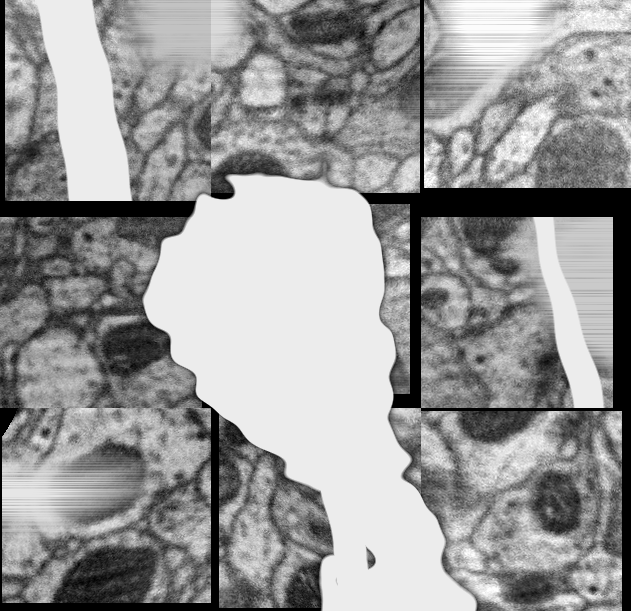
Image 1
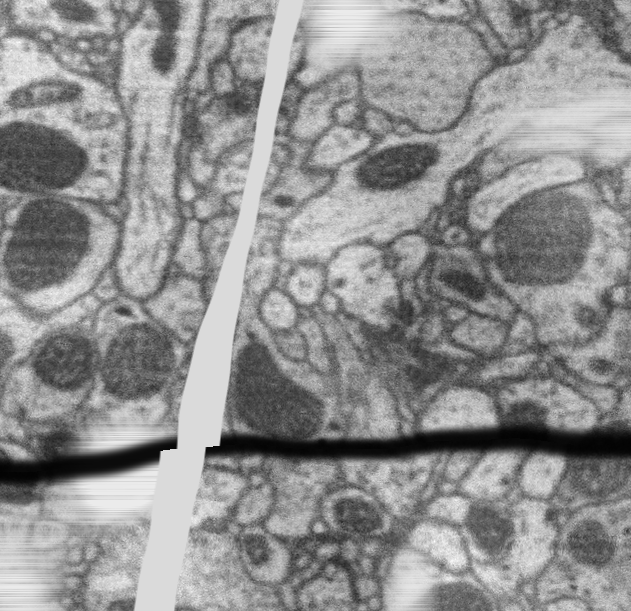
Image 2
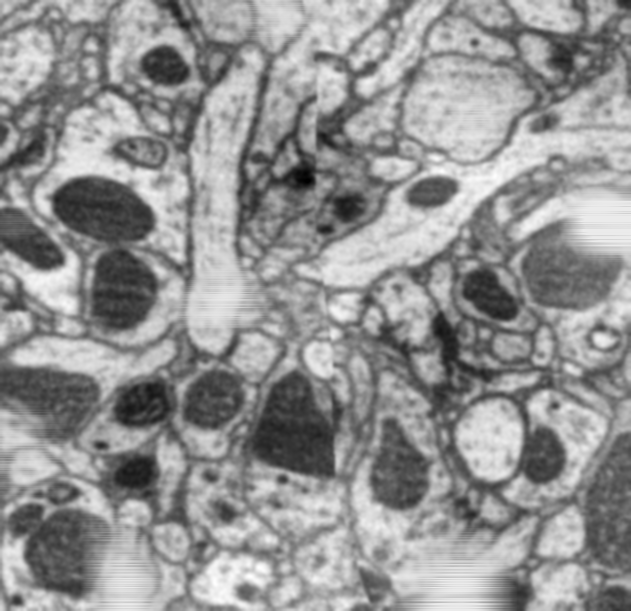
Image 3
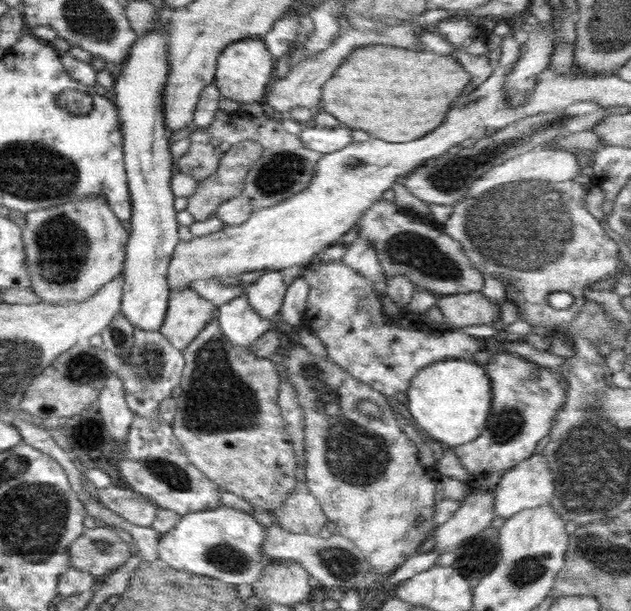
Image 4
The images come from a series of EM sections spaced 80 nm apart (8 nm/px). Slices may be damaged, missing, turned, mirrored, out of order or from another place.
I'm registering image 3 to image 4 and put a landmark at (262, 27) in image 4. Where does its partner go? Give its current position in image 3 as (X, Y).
(341, 49)

